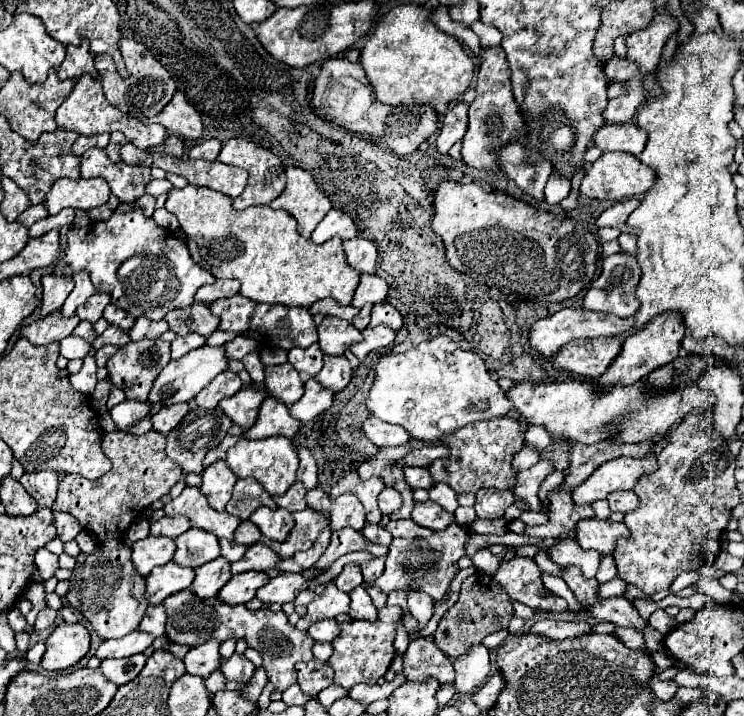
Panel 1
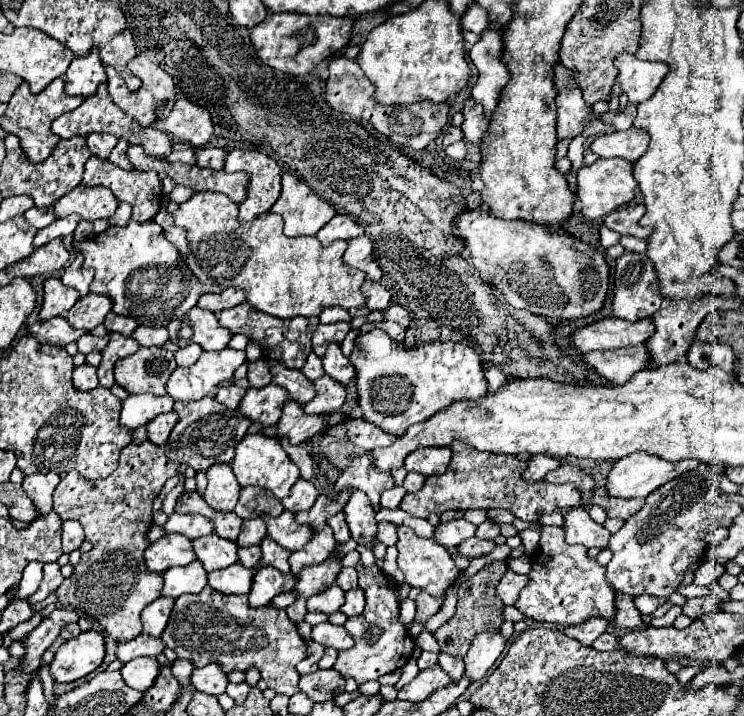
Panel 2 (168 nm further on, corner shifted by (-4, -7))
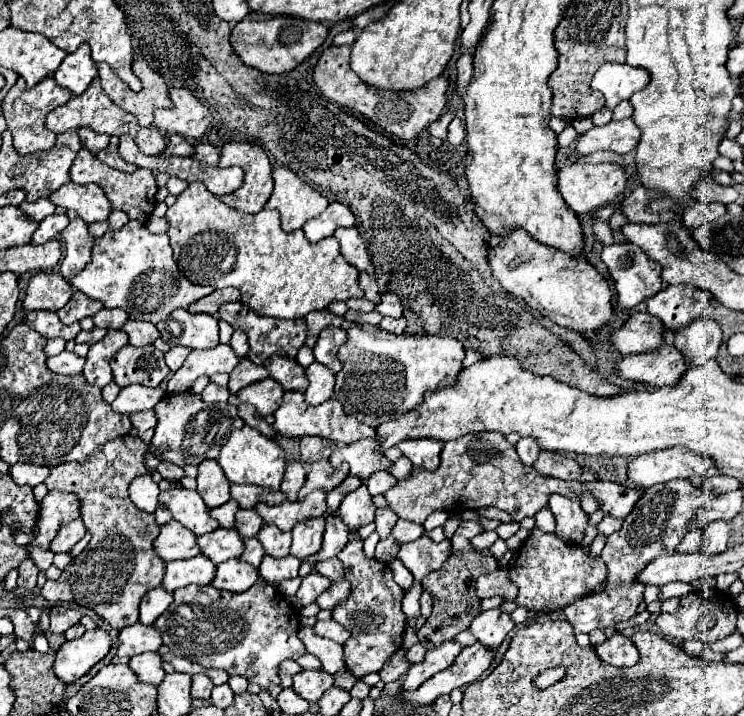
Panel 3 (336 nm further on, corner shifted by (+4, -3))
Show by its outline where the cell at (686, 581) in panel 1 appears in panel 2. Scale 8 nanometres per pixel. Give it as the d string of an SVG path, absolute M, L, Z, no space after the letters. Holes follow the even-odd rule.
M705 561L705 563L695 571L693 583L695 583L695 585L709 585L709 583L713 583L715 579L719 579L723 573L725 573L725 567L723 567L721 563Z

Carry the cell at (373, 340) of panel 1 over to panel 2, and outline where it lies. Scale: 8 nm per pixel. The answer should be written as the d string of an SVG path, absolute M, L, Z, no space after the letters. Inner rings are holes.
M383 321L377 325L379 329L383 329L395 343L403 343L403 337L405 337L405 331L397 325L397 323L391 323L391 321Z

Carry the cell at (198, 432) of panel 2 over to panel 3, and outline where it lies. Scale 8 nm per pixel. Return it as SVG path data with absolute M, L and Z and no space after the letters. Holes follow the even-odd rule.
M171 393L165 395L157 405L155 405L155 417L157 417L157 427L155 435L149 443L149 451L169 463L175 463L179 467L185 465L199 465L205 459L217 459L221 447L229 439L233 429L241 429L245 423L237 415L237 407L227 403L227 405L215 405L209 407L203 403L201 395L193 393Z

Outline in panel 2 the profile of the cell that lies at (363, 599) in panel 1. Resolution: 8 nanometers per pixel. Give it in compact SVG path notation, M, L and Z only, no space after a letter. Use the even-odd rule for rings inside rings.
M363 589L347 591L347 593L345 593L345 605L341 607L341 611L343 611L347 617L355 617L355 615L359 615L363 609L365 609L365 593L363 593Z

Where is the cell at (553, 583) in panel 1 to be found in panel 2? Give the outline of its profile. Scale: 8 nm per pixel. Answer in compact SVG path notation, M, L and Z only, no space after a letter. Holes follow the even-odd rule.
M521 555L519 559L511 559L509 561L509 567L515 571L515 573L523 573L523 575L529 575L533 565L529 563L529 557L527 555Z

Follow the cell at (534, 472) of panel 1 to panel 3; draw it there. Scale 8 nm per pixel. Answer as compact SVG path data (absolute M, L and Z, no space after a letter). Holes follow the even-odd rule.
M531 437L519 439L517 445L515 445L515 449L517 449L517 453L519 453L519 457L521 457L521 461L523 461L525 465L533 465L533 463L537 461L539 451L541 451L541 447L537 445L537 441L533 441Z

